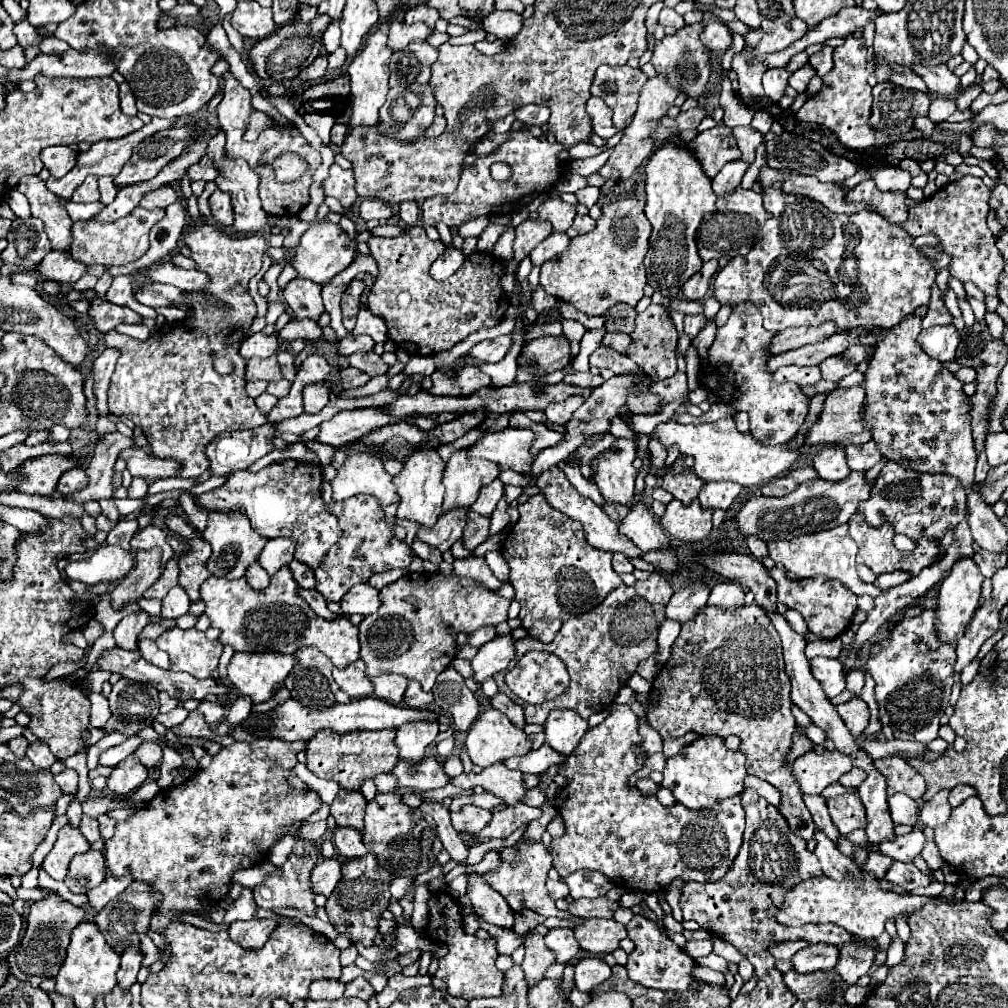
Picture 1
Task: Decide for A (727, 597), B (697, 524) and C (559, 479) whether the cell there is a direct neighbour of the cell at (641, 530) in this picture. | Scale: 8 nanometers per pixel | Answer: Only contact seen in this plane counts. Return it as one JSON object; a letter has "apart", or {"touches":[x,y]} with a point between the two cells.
{"A":"apart","B":{"touches":[663,529]},"C":{"touches":[629,539]}}

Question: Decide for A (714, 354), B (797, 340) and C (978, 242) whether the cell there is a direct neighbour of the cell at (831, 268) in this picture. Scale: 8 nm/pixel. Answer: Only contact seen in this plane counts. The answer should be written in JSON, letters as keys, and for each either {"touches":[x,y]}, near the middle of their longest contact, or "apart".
{"A":{"touches":[760,314]},"B":{"touches":[811,326]},"C":{"touches":[906,231]}}

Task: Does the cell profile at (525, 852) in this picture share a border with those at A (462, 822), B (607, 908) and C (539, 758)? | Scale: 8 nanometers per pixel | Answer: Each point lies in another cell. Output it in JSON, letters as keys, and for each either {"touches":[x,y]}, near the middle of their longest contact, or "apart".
{"A":"apart","B":{"touches":[575,915]},"C":"apart"}

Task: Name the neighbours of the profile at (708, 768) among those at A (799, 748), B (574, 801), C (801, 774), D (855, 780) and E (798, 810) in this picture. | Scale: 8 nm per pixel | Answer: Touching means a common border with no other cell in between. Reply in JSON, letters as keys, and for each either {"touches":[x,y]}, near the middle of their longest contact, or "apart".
{"A":"apart","B":{"touches":[717,801]},"C":"apart","D":"apart","E":{"touches":[745,759]}}

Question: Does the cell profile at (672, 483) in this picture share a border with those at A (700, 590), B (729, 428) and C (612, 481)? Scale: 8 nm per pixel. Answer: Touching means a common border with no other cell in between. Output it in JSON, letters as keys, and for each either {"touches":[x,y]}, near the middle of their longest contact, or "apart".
{"A":"apart","B":{"touches":[697,476]},"C":"apart"}

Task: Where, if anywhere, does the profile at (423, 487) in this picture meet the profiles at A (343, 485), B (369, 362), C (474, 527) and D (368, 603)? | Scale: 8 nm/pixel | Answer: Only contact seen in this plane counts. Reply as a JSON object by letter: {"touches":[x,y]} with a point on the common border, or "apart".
{"A":{"touches":[396,489]},"B":"apart","C":"apart","D":"apart"}

